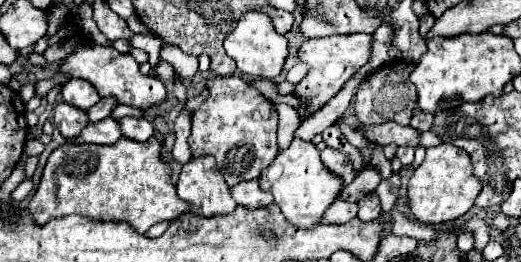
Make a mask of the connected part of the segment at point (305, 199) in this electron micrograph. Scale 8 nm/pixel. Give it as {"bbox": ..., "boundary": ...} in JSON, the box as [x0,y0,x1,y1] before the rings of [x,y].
{"bbox":[259,137,341,229],"boundary":[[[293,137],[291,145],[279,151],[279,155],[271,161],[271,165],[261,173],[259,185],[263,191],[269,191],[273,195],[285,219],[293,227],[303,227],[303,229],[309,229],[319,223],[323,211],[331,205],[331,201],[339,195],[341,189],[339,177],[327,171],[327,167],[319,159],[319,151],[315,149],[315,145],[299,137]]]}

